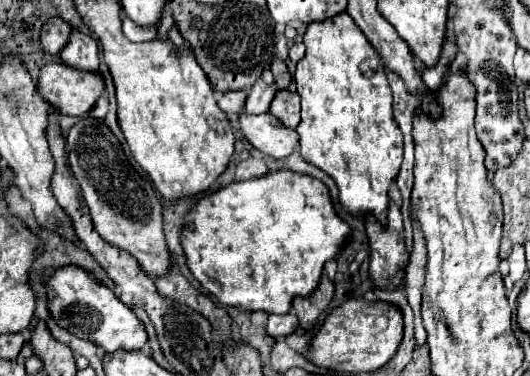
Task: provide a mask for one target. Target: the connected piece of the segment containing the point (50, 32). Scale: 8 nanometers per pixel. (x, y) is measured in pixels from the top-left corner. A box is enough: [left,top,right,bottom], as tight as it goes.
[40,17,72,55]

